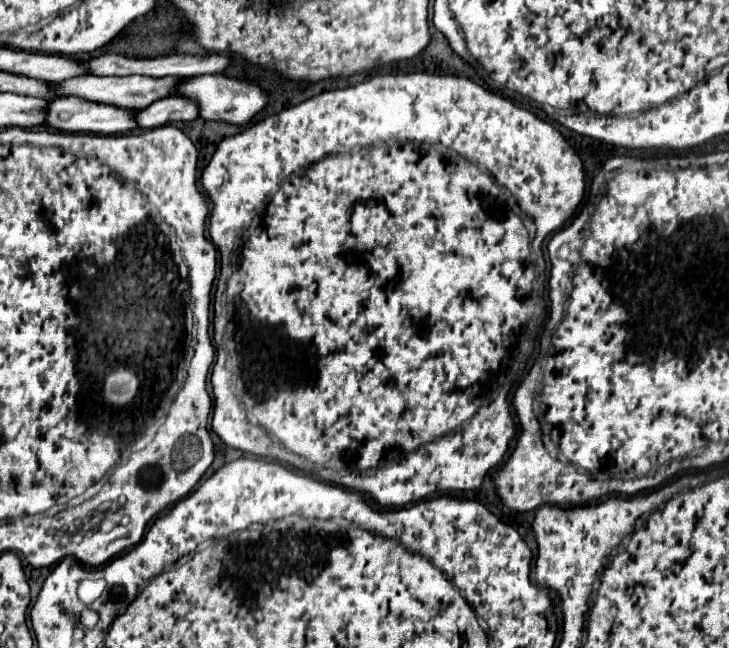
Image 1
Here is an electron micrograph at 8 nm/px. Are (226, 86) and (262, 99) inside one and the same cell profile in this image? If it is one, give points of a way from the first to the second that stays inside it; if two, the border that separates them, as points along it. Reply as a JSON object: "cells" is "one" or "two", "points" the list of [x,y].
{"cells":"one","points":[[256,97]]}

